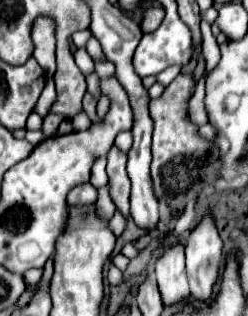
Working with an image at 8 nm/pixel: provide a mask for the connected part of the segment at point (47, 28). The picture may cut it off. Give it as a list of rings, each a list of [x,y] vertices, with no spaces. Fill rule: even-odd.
[[[37,18],[31,37],[34,44],[33,56],[39,66],[53,76],[55,74],[55,22],[51,18]]]

